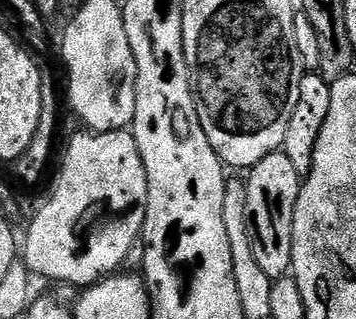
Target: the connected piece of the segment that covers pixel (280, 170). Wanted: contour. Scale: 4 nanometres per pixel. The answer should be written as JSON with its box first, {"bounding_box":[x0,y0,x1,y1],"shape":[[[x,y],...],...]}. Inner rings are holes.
{"bounding_box":[247,150,303,281],"shape":[[[284,150],[267,154],[267,158],[260,160],[247,172],[247,234],[251,238],[251,250],[255,253],[263,274],[270,276],[273,281],[290,275],[293,267],[293,219],[302,183],[303,177],[295,170],[291,158],[287,158]]]}

